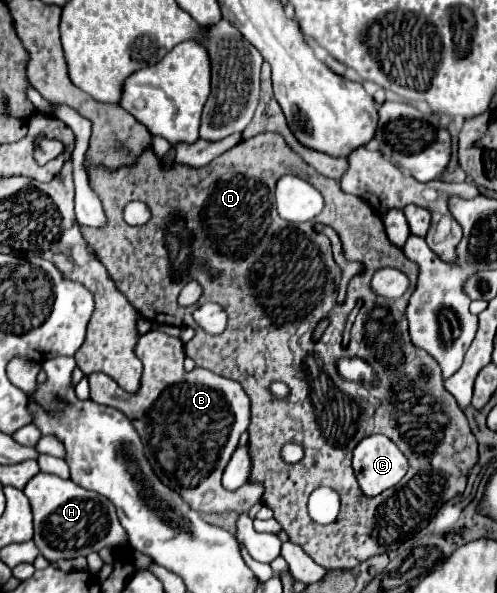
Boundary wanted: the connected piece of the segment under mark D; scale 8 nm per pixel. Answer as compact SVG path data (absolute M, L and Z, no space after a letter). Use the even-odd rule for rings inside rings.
M262 132L254 138L242 140L204 168L192 168L184 164L172 164L170 168L164 168L154 148L148 146L132 166L120 166L116 170L102 168L102 174L92 174L90 188L98 194L104 206L106 226L80 226L86 244L94 250L96 258L106 266L116 288L128 298L128 302L140 312L142 318L156 324L194 328L196 334L188 344L184 344L184 354L192 358L196 366L236 380L244 388L252 402L248 424L252 468L248 480L264 486L262 504L272 508L274 518L288 534L290 542L298 544L316 564L324 566L326 570L352 570L372 556L392 552L406 540L412 540L422 528L426 528L442 504L464 492L466 476L478 462L478 442L468 426L464 412L454 402L454 396L444 388L444 378L438 362L426 350L414 346L410 340L406 322L408 296L400 300L382 298L380 302L380 298L370 290L370 274L374 274L374 270L382 266L398 268L410 278L408 294L414 292L418 282L418 264L408 260L402 248L394 246L388 240L384 226L370 204L366 204L358 196L344 194L336 180L318 174L286 144L282 134L278 132ZM284 174L304 176L304 180L308 180L312 186L320 186L320 192L326 200L326 206L320 214L320 224L332 226L338 232L348 262L360 262L364 266L362 274L358 274L350 282L354 288L348 288L348 298L344 304L336 302L336 290L342 278L342 270L332 258L328 236L318 234L314 226L290 224L276 212L274 188L278 178ZM132 200L142 200L152 212L152 218L144 226L128 226L122 218L124 206ZM212 272L216 272L218 278L212 278ZM192 280L196 280L204 288L200 304L216 302L228 314L228 326L222 334L206 334L194 322L192 314L186 314L186 308L178 306L176 298L182 290L182 284ZM358 300L362 300L362 306L352 326L350 344L342 346L346 318ZM324 318L328 318L330 324L324 330L322 338L314 340L312 332ZM342 356L366 358L366 362L374 366L378 382L374 382L374 386L362 386L338 378L334 362ZM276 380L282 380L290 388L290 396L280 404L268 392L270 382ZM370 434L386 434L392 442L396 442L400 452L410 462L406 476L394 488L388 488L374 498L366 496L360 490L350 464L354 446ZM288 442L300 444L304 448L304 458L296 464L288 464L282 460L282 448ZM320 486L336 490L342 500L338 518L326 526L316 524L306 510L308 496Z

